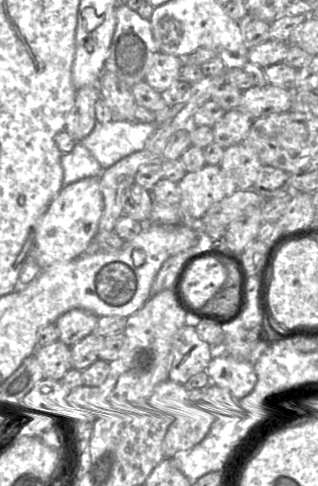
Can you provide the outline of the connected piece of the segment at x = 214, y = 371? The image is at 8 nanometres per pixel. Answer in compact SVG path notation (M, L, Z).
M223 348L214 350L214 357L206 372L214 384L227 390L236 399L247 396L257 381L252 362L226 354Z

